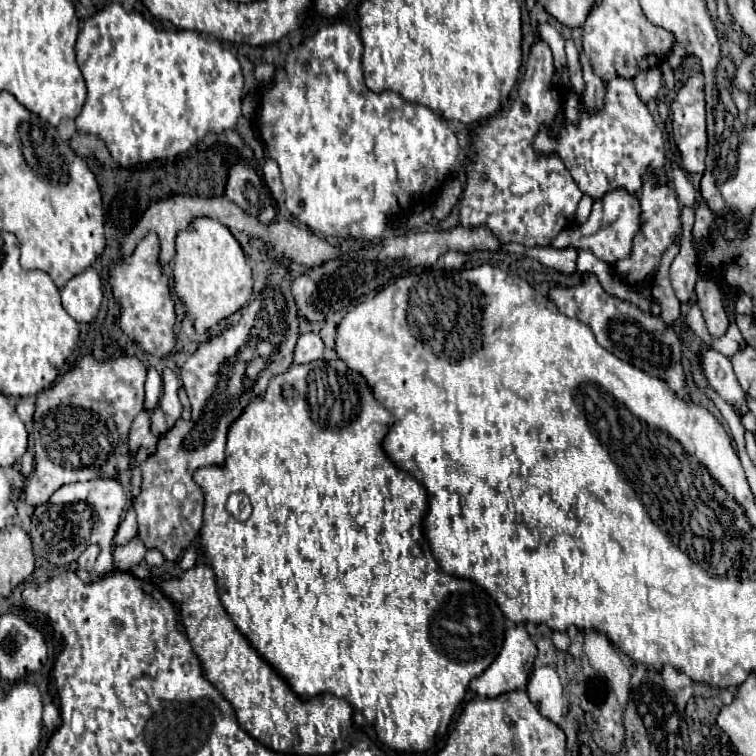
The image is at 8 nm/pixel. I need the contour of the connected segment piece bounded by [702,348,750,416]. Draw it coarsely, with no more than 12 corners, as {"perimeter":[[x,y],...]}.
{"perimeter":[[704,350],[712,388],[740,414],[748,414],[730,358]]}

